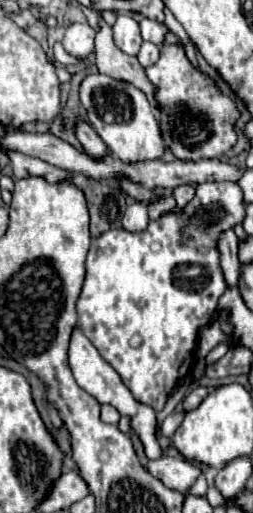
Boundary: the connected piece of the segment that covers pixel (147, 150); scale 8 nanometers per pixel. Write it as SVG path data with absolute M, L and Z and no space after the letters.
M99 73L87 75L81 81L81 103L85 105L87 117L97 135L105 141L109 151L123 163L143 163L163 157L165 143L159 129L159 121L153 113L151 103L137 87Z

